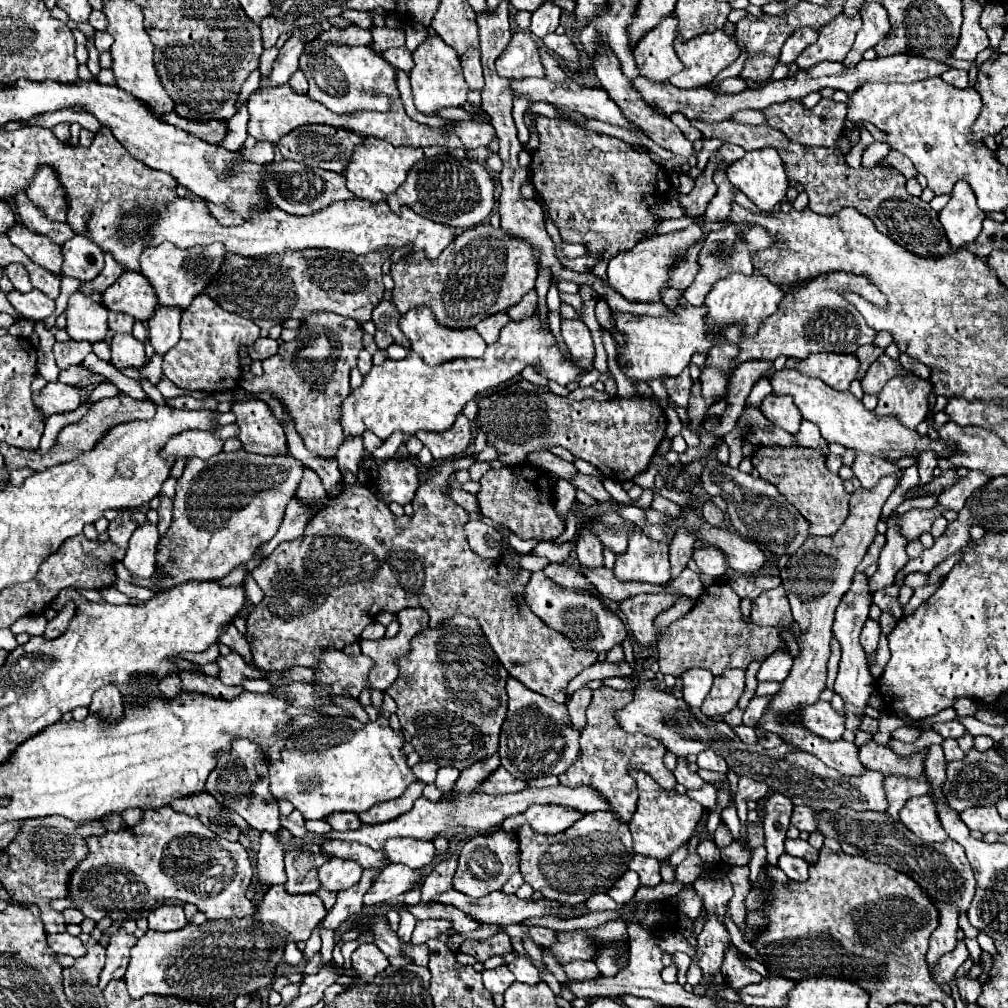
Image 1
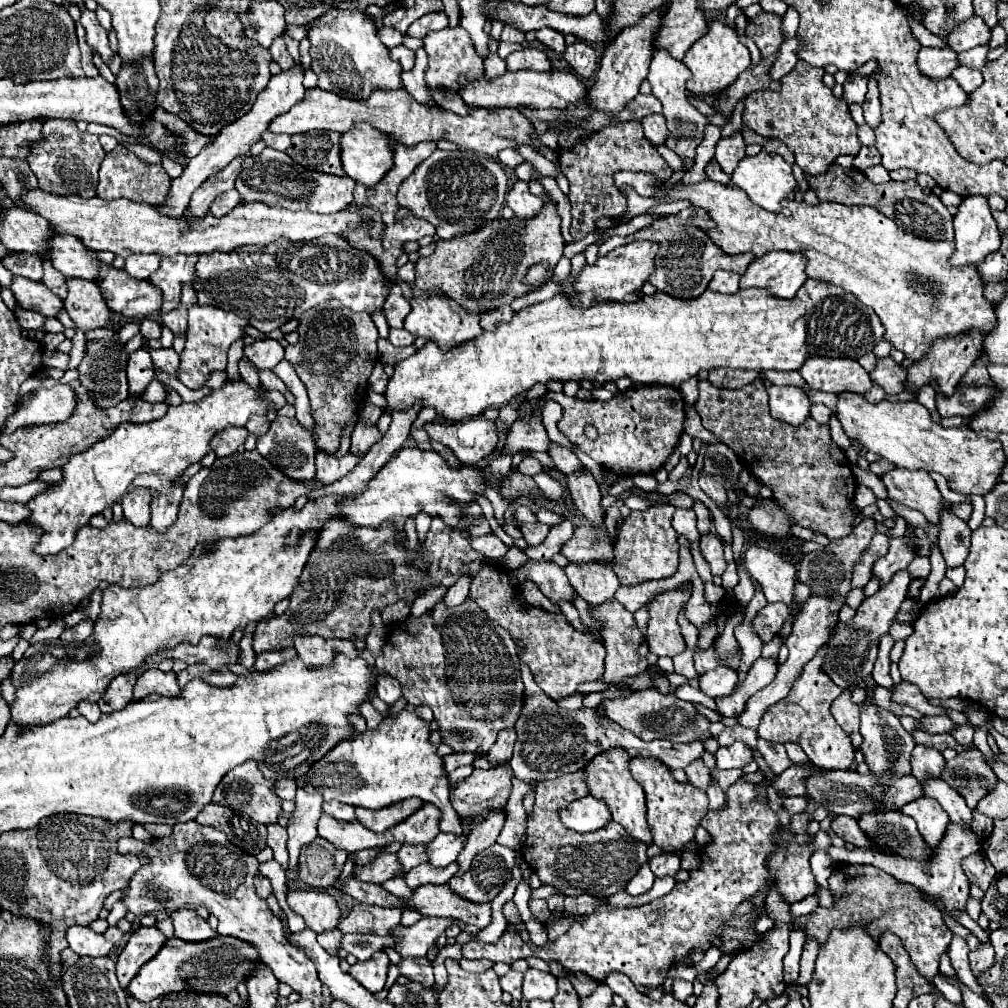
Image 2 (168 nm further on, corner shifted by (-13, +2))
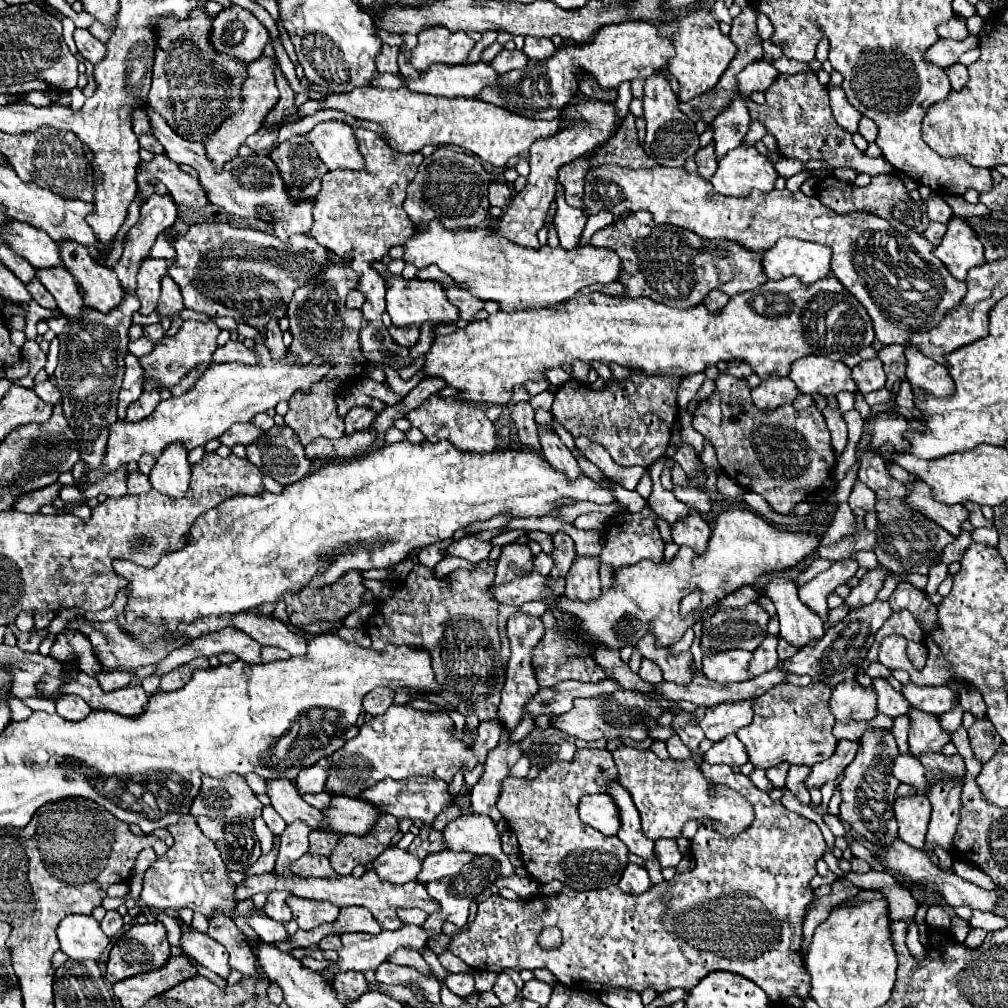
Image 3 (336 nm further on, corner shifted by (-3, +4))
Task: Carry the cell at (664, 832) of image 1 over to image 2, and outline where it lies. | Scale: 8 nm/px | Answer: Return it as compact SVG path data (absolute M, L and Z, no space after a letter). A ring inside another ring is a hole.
M634 757L630 761L632 777L644 787L648 805L648 825L654 845L668 853L680 853L688 843L692 843L696 827L708 813L708 797L704 791L692 787L690 783L678 783L670 769L654 757Z

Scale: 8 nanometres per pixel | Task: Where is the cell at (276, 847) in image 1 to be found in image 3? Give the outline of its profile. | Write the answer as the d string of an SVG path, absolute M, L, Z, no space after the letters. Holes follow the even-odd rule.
M326 757L326 759L320 759L316 765L302 769L298 779L296 779L298 789L300 791L308 791L308 793L322 791L324 785L326 785L326 777L328 777L330 767L332 767L332 759Z

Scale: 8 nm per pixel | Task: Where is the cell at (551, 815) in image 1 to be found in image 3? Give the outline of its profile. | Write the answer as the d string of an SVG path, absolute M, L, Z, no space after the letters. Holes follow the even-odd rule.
M586 795L580 801L578 807L580 819L584 823L588 823L590 827L602 831L604 835L612 837L618 833L620 829L620 813L618 813L618 805L614 803L612 797L608 795Z

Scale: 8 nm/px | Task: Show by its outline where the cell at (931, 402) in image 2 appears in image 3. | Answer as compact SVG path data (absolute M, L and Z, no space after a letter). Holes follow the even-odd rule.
M903 381L900 390L895 399L896 405L908 409L914 408L914 395L911 384L908 381Z

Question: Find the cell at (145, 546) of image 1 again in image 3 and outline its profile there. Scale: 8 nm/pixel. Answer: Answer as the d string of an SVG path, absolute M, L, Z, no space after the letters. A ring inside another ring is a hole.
M172 443L162 451L150 471L150 483L156 491L170 497L182 497L188 491L190 463L184 443Z

